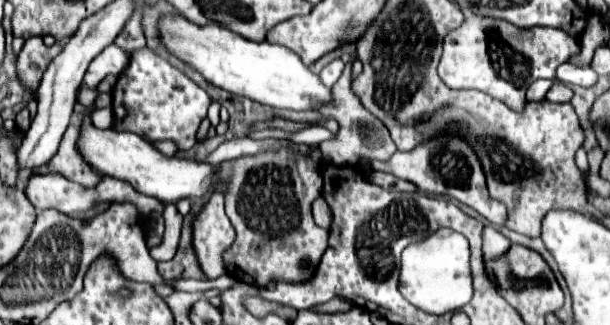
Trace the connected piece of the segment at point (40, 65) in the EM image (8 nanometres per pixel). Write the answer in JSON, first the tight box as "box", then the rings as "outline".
{"box":[18,37,62,91],"outline":[[[30,37],[18,55],[20,79],[36,91],[44,69],[48,67],[52,57],[56,57],[60,51],[62,51],[62,47],[46,47],[40,37]]]}

